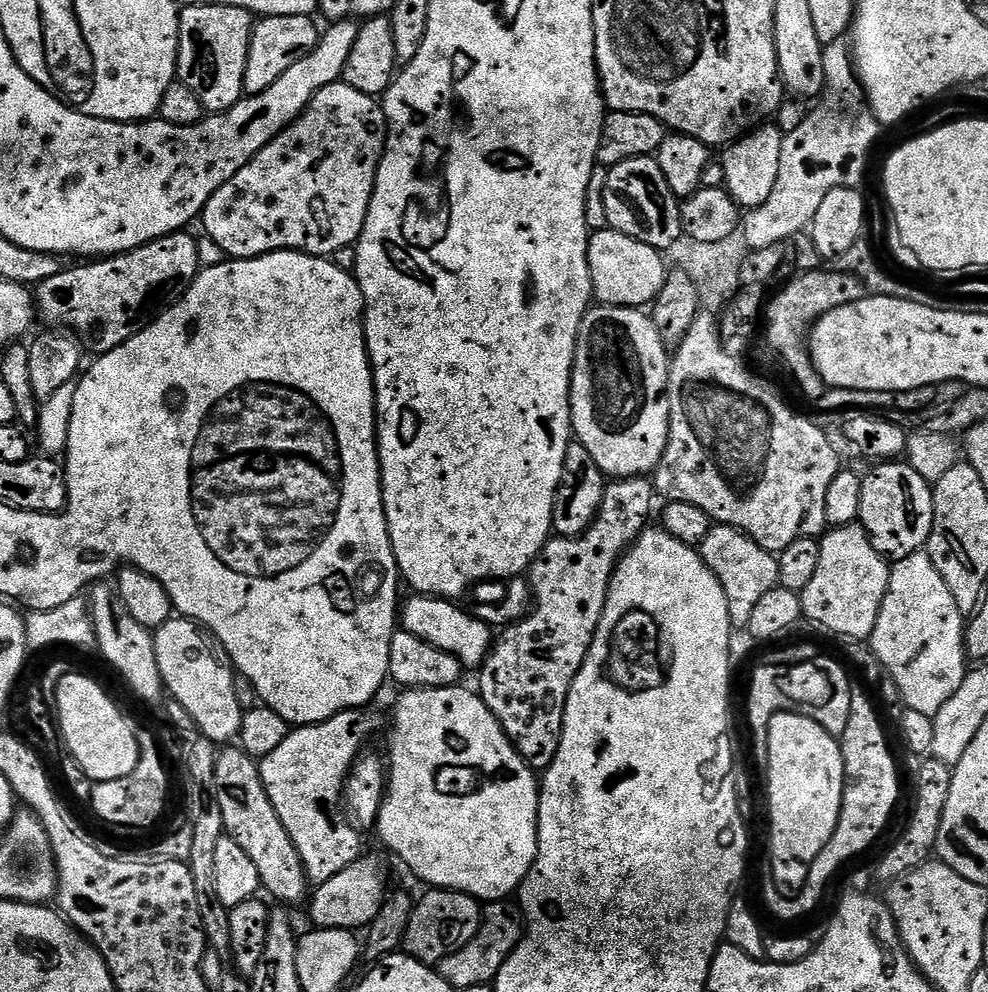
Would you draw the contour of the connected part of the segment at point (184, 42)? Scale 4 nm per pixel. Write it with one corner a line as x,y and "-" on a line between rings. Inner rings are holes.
226,2
192,4
189,8
186,6
180,8
180,45
176,59
176,74
179,83
190,86
190,90
194,90
194,94
198,94
198,98
209,113
229,112
245,95
244,75
253,27
253,13
247,12
244,8
230,6

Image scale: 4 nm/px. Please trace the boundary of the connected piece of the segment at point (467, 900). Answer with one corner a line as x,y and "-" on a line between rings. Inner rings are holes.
428,890
424,897
415,901
410,922
406,926
406,934
402,945
403,951
429,966
439,966
450,954
462,950
480,925
482,915
481,901
465,892
449,892
447,890

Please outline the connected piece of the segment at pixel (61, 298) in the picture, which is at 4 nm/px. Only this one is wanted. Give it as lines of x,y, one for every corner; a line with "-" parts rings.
181,230
179,232
172,232
168,236
163,236
157,240
151,240
148,244
142,245
140,248
135,248
129,252
123,252
121,256
110,256
107,258
97,259
95,262
84,262
81,268
68,268
65,267
58,274
54,274
54,278
46,278
34,292
34,299
36,307
38,309
38,316
41,321
45,320
48,326
51,326
56,330
67,330
69,333
75,334
85,345
88,344
93,348
93,353
103,354
114,350
118,346
122,346
130,338
134,338
134,334
138,334
147,326
152,324
158,317
165,312
170,306
174,306
183,298
184,295
190,290
190,286
196,277
200,275
202,271
202,265
198,258
198,246
196,245
197,237
191,236
191,231

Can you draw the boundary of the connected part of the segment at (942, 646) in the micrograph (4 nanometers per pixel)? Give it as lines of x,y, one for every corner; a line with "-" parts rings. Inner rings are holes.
921,550
906,558
895,561
888,574
886,594
882,598
882,606
878,614
878,622
874,622
874,630
870,637
870,647
885,673
896,683
900,696
904,699
903,707
913,708
917,712
936,716
954,693
962,686
965,676
970,671
970,660
965,653
966,617
958,610
958,602
954,602
954,594
950,594
950,586
938,574
938,566

